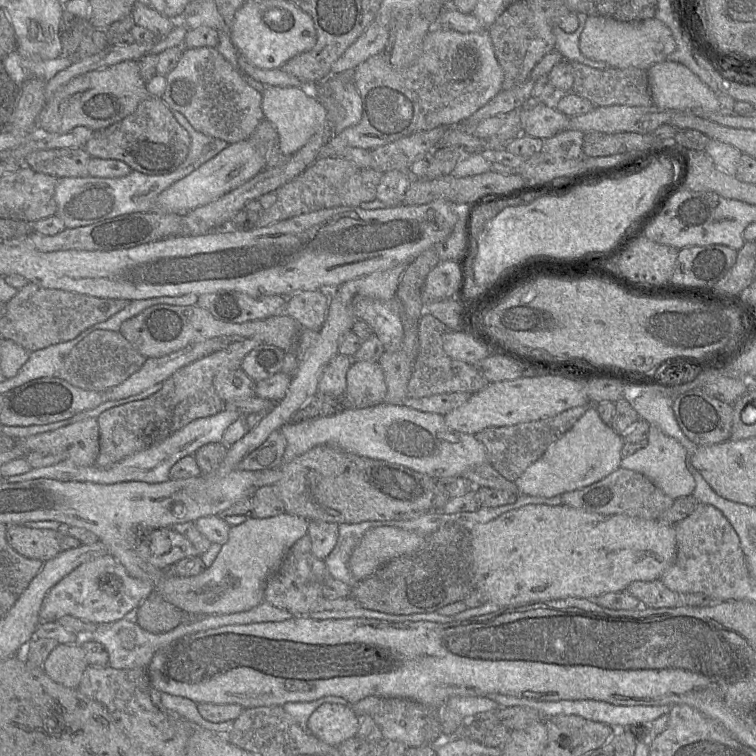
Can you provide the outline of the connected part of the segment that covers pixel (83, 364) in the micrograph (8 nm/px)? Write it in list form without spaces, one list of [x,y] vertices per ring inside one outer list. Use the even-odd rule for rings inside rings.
[[[97,329],[73,348],[58,371],[57,377],[85,390],[105,392],[138,371],[146,359],[119,332]]]

